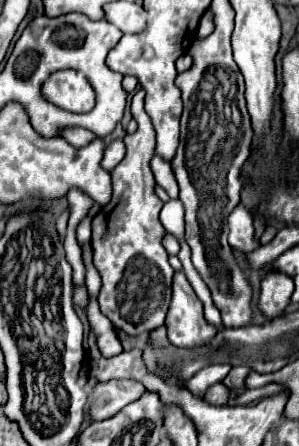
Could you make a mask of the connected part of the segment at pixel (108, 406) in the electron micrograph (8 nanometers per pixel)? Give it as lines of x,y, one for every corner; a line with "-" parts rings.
110,380
94,386
92,400
88,404
88,414
92,422
112,418
126,404
138,400
144,392
144,386
136,380

